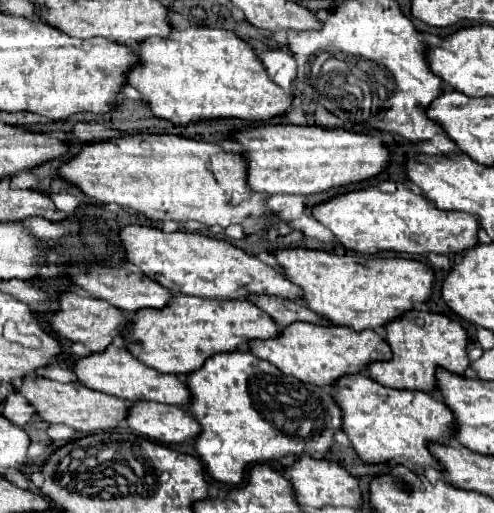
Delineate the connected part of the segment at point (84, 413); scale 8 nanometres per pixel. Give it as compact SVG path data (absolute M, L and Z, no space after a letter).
M26 376L22 386L16 392L20 392L28 400L28 404L36 408L36 414L44 422L66 424L66 426L80 430L80 432L86 432L86 434L116 428L124 420L124 414L128 408L128 402L118 400L116 396L106 396L106 394L92 390L92 388L86 388L78 382L60 384L60 382L52 382L52 380L38 378L38 376Z

